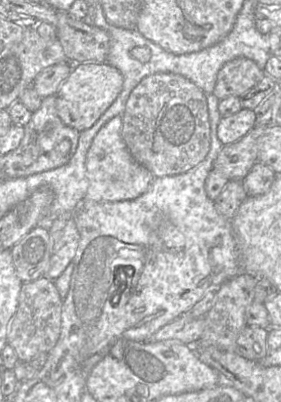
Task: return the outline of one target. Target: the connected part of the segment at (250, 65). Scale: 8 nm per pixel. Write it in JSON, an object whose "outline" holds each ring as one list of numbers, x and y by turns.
{"outline":[[246,57,235,58,219,70,213,92,219,100,229,96,240,97,265,76,257,63]]}

